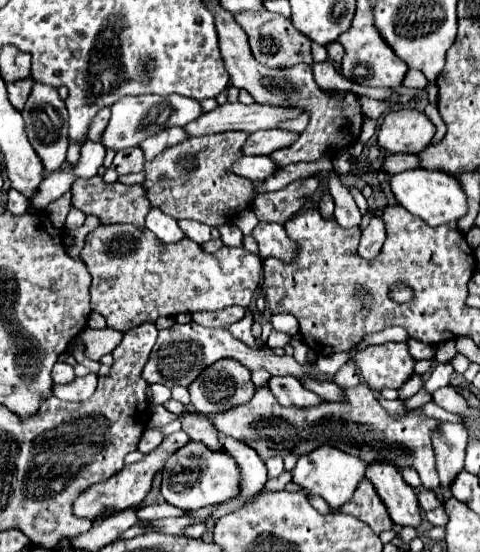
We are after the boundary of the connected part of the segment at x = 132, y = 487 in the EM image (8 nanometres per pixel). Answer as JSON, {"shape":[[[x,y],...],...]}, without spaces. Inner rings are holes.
{"shape":[[[177,431],[177,433],[171,433],[165,437],[165,441],[153,449],[151,453],[145,455],[143,461],[139,463],[131,463],[131,465],[125,465],[117,475],[113,475],[111,479],[107,481],[101,481],[93,487],[89,487],[87,491],[83,491],[75,503],[73,503],[73,515],[75,517],[81,517],[81,519],[89,519],[89,521],[97,521],[101,519],[103,515],[107,513],[119,513],[119,511],[125,511],[129,507],[137,507],[139,503],[143,503],[143,499],[147,497],[149,489],[151,489],[151,481],[153,481],[153,475],[165,465],[165,461],[173,455],[173,451],[181,449],[185,443],[189,443],[189,435],[185,431]]]}

